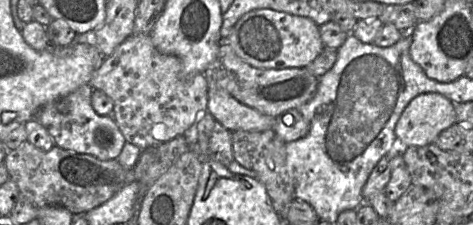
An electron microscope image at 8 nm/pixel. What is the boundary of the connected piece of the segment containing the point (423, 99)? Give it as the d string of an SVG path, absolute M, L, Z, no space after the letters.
M424 93L412 99L402 112L395 126L399 147L426 146L439 134L457 123L455 104L439 93Z

